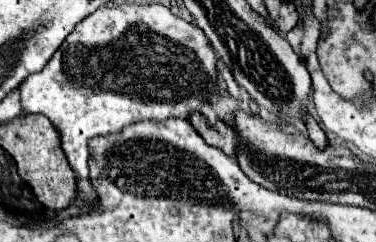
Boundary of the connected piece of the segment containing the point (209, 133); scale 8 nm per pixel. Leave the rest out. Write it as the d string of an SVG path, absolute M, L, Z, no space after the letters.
M194 112L194 116L190 116L190 124L200 132L200 136L206 140L206 144L220 148L222 152L234 156L236 154L236 134L234 130L230 130L228 124L216 120L216 124L210 124L206 120L206 116L202 116L200 112Z

